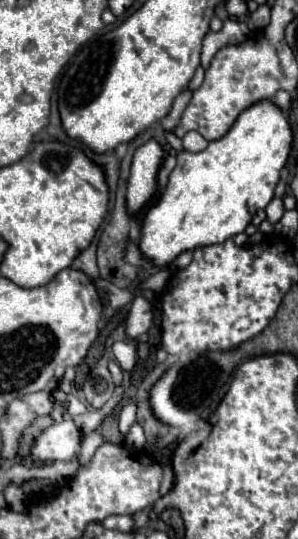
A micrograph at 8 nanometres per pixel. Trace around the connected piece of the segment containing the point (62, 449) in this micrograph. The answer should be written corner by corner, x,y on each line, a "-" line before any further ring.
64,420
50,426
36,438
32,446
32,458
44,462
54,462
54,460
70,462
78,456
80,442
82,442
82,434
76,428
76,424
72,420

